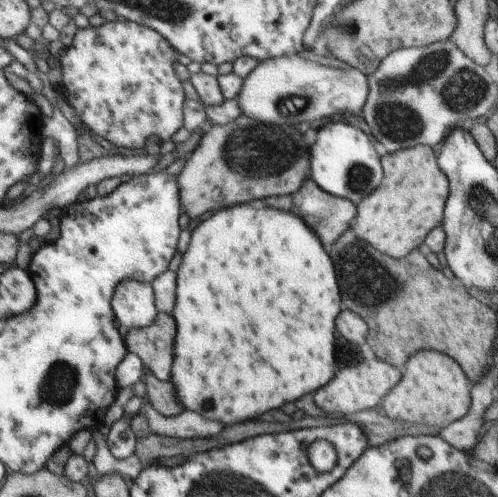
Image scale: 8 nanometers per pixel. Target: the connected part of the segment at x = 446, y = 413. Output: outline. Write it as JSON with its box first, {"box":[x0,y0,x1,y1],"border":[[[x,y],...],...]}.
{"box":[380,350,472,428],"border":[[[420,350],[408,358],[401,371],[398,384],[382,400],[380,410],[386,416],[443,428],[468,414],[472,382],[450,356]]]}

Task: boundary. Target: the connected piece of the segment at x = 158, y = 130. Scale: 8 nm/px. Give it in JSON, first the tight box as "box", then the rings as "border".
{"box":[54,19,184,148],"border":[[[116,19],[114,21],[105,21],[103,24],[97,27],[89,27],[79,29],[72,40],[70,46],[58,45],[54,52],[58,57],[60,64],[62,65],[63,80],[59,86],[59,90],[63,93],[67,102],[74,108],[76,115],[80,116],[80,120],[83,124],[86,124],[86,128],[98,136],[102,136],[118,146],[118,148],[142,148],[146,138],[153,134],[153,138],[158,138],[160,144],[164,141],[168,141],[182,128],[182,108],[184,108],[184,88],[182,88],[182,82],[178,80],[176,72],[174,72],[174,64],[176,64],[176,49],[168,42],[167,38],[164,38],[158,31],[144,26],[143,24],[134,22],[130,19]]]}

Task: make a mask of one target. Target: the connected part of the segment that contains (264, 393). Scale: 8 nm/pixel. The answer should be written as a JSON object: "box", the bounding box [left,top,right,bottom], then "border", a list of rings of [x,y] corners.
{"box":[172,202,340,426],"border":[[[256,202],[256,208],[252,212],[252,206],[234,206],[228,210],[220,210],[212,214],[206,222],[200,224],[200,228],[193,232],[186,250],[179,264],[178,282],[176,282],[176,306],[172,316],[176,318],[176,326],[180,326],[180,334],[176,334],[176,370],[172,370],[172,384],[176,388],[176,400],[188,408],[196,410],[200,416],[208,420],[222,422],[226,426],[254,420],[260,414],[268,410],[276,410],[286,402],[294,402],[302,398],[304,394],[310,394],[318,390],[320,386],[328,384],[334,378],[334,338],[336,332],[336,316],[340,314],[340,290],[334,274],[334,266],[326,250],[322,248],[320,240],[312,230],[308,230],[298,218],[274,212],[266,208],[262,202]]]}

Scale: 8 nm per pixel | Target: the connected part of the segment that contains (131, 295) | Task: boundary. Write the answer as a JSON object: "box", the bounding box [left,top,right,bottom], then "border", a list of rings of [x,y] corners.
{"box":[112,280,158,328],"border":[[[127,280],[115,290],[112,310],[122,328],[144,328],[158,316],[151,284]]]}

